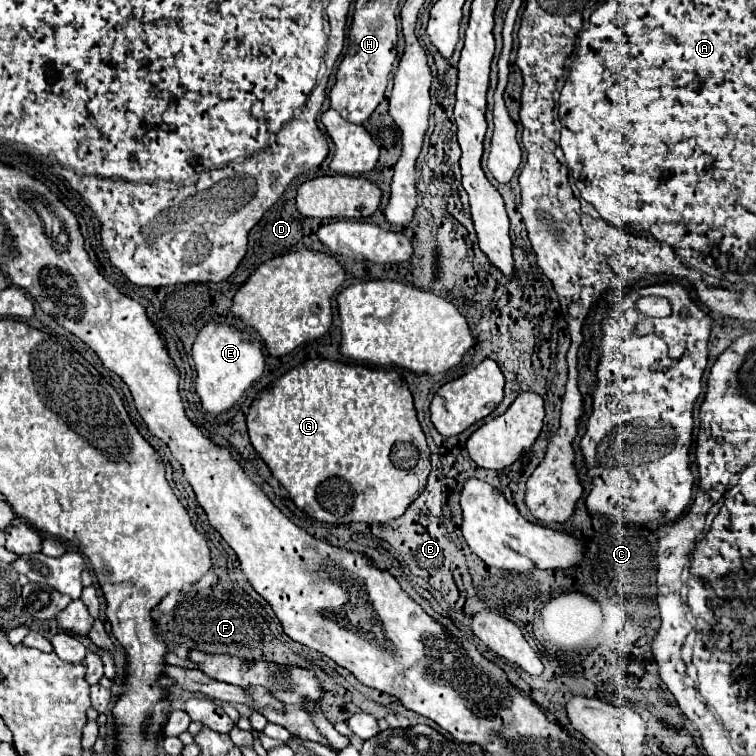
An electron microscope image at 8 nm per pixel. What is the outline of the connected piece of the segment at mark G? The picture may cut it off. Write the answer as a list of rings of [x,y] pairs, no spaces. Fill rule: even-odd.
[[[315,358],[309,362],[299,364],[297,368],[289,370],[281,378],[275,380],[273,386],[265,388],[257,400],[253,400],[249,412],[247,412],[247,428],[249,428],[249,438],[257,454],[265,460],[265,464],[271,468],[273,476],[281,482],[281,486],[291,494],[293,502],[297,508],[307,512],[311,518],[321,520],[321,522],[331,522],[331,524],[349,524],[349,522],[389,522],[399,518],[407,506],[419,498],[419,494],[425,490],[427,476],[431,472],[431,460],[429,460],[429,446],[425,442],[425,434],[417,422],[417,412],[413,408],[413,396],[409,392],[407,382],[401,378],[399,372],[387,370],[387,368],[373,368],[365,364],[343,364],[337,360],[327,360],[327,358]]]

